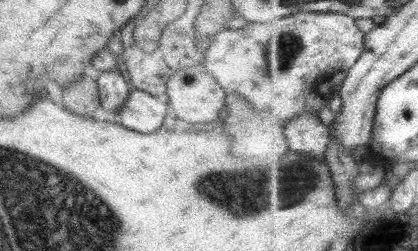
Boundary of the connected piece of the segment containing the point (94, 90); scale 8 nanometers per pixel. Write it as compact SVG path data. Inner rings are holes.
M82 75L81 78L73 80L66 86L61 86L63 90L63 106L73 112L75 116L83 118L95 118L93 112L99 108L100 98L96 81Z

